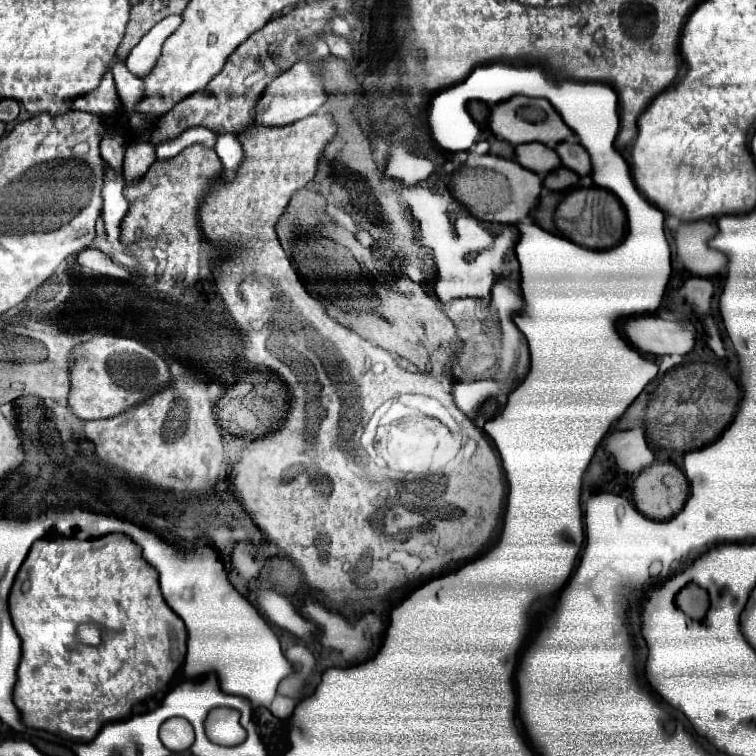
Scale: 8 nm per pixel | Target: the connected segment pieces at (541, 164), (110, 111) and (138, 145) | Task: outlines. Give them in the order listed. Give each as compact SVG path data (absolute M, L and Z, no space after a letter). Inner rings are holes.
M529 142L529 144L515 146L515 160L521 166L525 166L527 170L533 170L539 176L545 176L547 172L561 166L559 156L555 154L555 150L545 146L545 144L539 144L539 142Z
M107 72L103 76L103 82L99 84L99 90L93 90L93 92L89 92L85 96L79 96L77 100L73 101L73 109L95 114L103 120L115 118L119 114L119 108L121 108L121 102L119 102L111 72Z
M133 142L129 144L125 152L125 162L123 162L123 172L127 184L131 184L135 178L141 178L147 168L157 160L155 148L147 142Z

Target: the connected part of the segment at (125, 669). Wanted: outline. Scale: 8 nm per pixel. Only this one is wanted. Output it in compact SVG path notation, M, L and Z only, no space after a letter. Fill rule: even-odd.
M105 534L89 540L79 540L75 536L37 540L15 576L9 594L9 612L23 642L15 704L27 726L65 738L91 742L103 724L129 718L133 706L163 690L185 660L185 624L167 602L163 602L159 574L143 562L143 552L127 534ZM81 624L101 626L103 642L99 646L75 646L77 628Z

